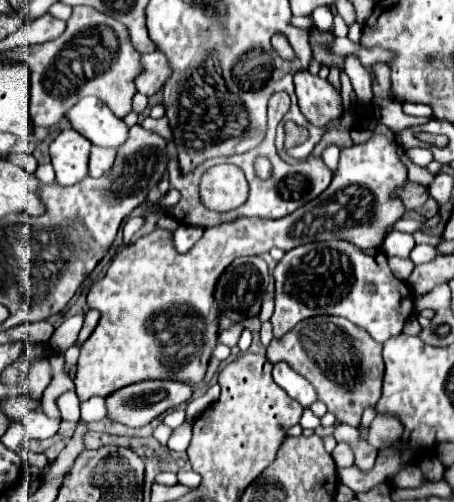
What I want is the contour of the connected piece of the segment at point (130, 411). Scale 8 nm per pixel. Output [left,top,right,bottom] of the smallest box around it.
[106,380,192,428]

